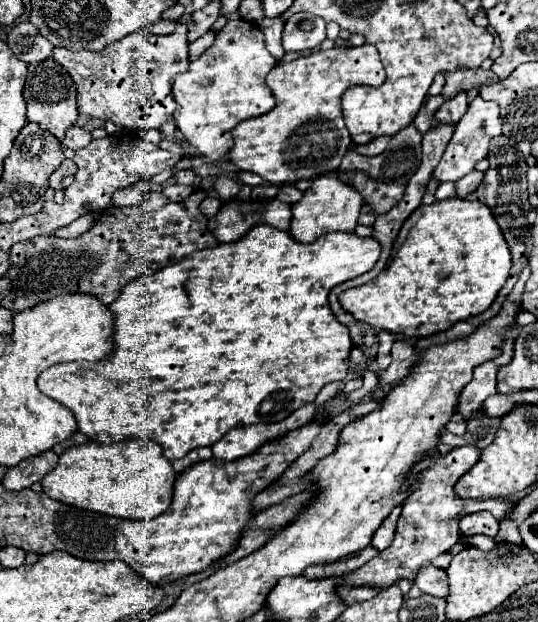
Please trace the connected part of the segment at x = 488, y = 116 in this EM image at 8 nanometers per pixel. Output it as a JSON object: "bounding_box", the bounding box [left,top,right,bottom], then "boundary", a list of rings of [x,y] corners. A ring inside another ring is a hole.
{"bounding_box":[433,96,501,182],"boundary":[[[477,96],[477,98],[469,104],[467,114],[465,114],[465,116],[461,118],[461,122],[457,124],[455,134],[453,134],[451,142],[447,144],[447,150],[445,150],[441,162],[437,164],[433,176],[435,176],[439,182],[457,182],[457,180],[463,178],[465,174],[469,174],[479,160],[483,160],[483,158],[487,156],[489,140],[491,140],[493,136],[499,136],[499,134],[501,134],[501,110],[499,110],[499,104],[497,104],[497,102],[487,102],[487,100],[483,100],[481,96]]]}

